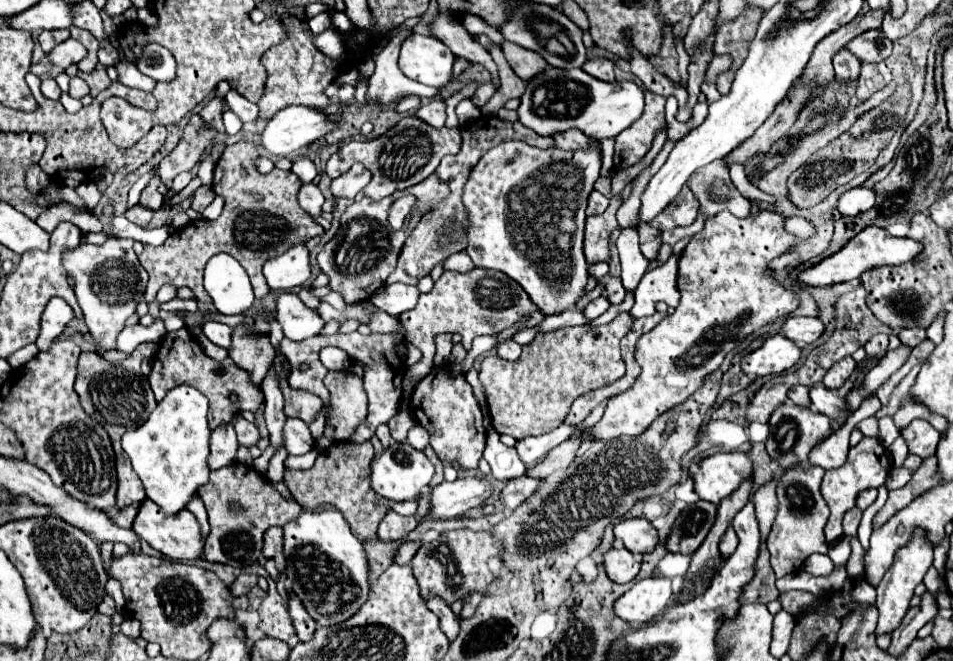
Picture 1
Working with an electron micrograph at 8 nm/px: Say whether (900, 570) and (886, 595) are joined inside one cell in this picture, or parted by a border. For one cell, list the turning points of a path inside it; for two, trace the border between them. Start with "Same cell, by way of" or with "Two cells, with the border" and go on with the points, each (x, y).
Same cell, by way of (898, 585)

